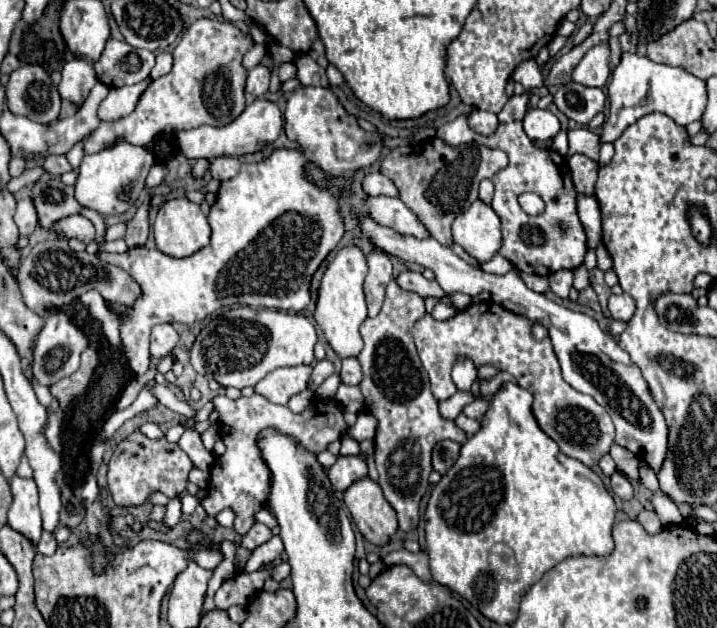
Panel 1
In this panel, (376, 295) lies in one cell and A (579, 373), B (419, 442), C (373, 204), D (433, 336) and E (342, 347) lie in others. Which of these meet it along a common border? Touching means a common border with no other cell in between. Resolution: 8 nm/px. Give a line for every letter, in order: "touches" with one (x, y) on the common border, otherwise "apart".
A: touches (382, 249)
B: touches (383, 301)
C: apart
D: apart
E: touches (363, 286)

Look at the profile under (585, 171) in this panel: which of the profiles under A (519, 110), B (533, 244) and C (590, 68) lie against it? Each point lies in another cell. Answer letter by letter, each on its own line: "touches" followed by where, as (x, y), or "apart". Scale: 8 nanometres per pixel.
A: apart
B: touches (571, 175)
C: apart

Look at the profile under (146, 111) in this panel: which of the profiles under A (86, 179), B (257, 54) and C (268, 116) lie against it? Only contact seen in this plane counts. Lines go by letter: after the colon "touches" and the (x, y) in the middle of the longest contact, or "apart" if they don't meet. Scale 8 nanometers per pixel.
A: touches (114, 142)
B: touches (244, 56)
C: touches (213, 125)

